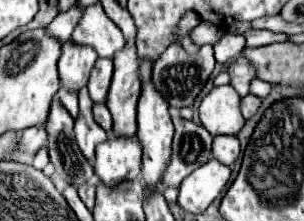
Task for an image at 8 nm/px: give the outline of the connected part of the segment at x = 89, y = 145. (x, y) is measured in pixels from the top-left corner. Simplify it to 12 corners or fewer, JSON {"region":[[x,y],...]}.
{"region":[[87,88],[79,92],[81,116],[75,120],[75,140],[89,162],[95,146],[107,140],[93,120]]}

